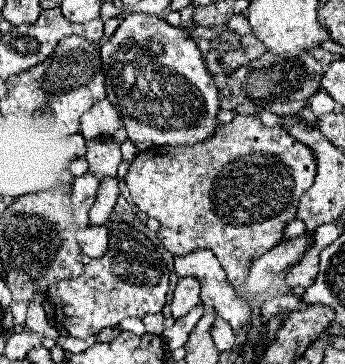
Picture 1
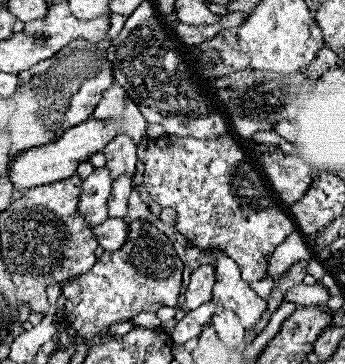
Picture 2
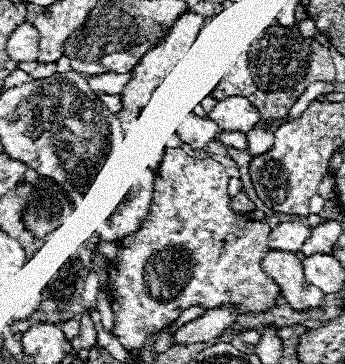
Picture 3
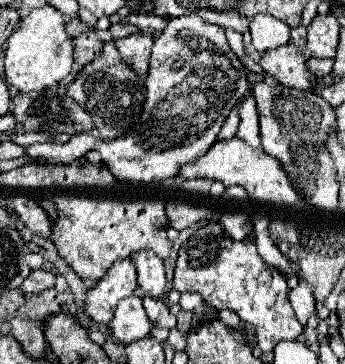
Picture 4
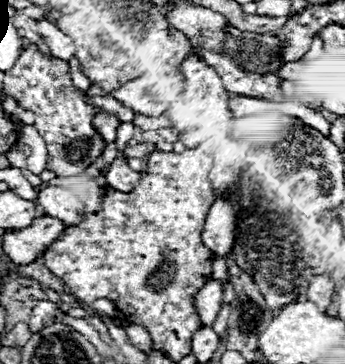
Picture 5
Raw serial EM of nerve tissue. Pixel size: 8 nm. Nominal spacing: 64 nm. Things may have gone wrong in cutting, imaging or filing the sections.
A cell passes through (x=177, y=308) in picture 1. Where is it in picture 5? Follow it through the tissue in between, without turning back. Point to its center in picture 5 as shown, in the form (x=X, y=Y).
(x=62, y=203)

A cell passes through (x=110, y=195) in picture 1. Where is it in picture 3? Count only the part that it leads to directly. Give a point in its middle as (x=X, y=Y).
(x=236, y=139)

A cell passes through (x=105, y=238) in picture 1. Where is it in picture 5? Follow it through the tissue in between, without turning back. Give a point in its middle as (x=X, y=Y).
(x=106, y=124)

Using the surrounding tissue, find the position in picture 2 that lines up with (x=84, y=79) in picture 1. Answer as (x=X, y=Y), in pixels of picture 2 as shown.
(x=95, y=70)

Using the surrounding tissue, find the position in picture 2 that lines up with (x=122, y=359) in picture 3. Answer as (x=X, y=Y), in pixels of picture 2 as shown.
(x=337, y=178)

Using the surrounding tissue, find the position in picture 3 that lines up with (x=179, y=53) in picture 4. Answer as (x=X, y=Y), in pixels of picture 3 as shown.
(x=24, y=131)

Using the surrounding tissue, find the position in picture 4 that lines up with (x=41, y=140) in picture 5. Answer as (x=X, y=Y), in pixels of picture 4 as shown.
(x=205, y=301)

